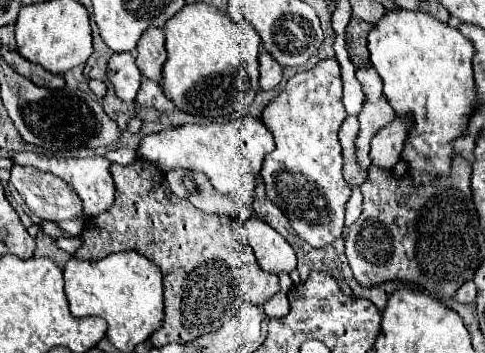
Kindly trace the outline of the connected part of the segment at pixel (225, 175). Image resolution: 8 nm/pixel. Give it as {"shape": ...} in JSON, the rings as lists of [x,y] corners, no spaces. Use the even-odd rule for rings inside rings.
{"shape":[[[245,115],[233,123],[211,123],[211,125],[181,125],[167,127],[157,133],[149,133],[141,139],[137,155],[155,163],[163,173],[169,169],[185,167],[203,171],[209,175],[215,189],[229,195],[237,205],[251,207],[255,177],[261,171],[263,159],[275,147],[271,131],[261,119]]]}

